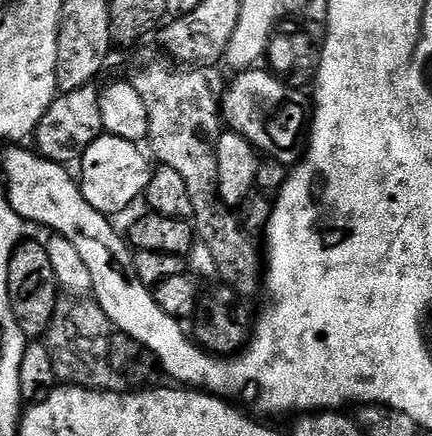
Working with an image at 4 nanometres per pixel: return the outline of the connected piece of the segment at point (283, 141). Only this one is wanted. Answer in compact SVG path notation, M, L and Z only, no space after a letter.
M253 68L239 71L236 78L228 86L228 91L222 94L222 118L227 129L234 134L240 134L251 146L256 147L261 155L284 163L291 168L300 161L306 149L306 135L310 130L310 102L303 97L301 91L290 88L281 82L275 74L264 68Z

